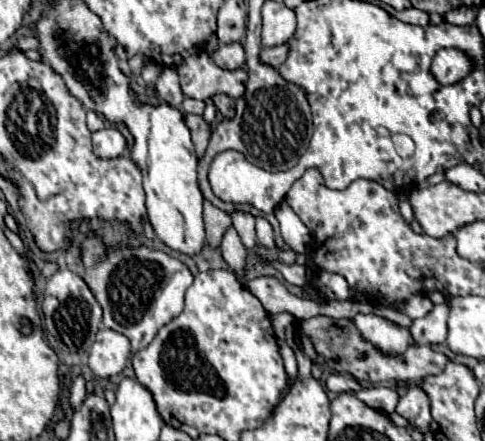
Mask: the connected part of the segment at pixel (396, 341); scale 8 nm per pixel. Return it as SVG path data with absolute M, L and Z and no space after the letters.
M358 314L354 318L354 326L360 330L362 338L372 342L372 346L376 346L376 350L380 350L382 354L404 354L404 350L408 350L408 346L412 344L412 334L408 328L372 314Z

